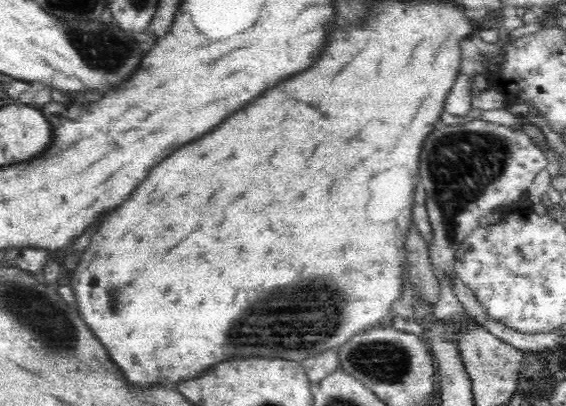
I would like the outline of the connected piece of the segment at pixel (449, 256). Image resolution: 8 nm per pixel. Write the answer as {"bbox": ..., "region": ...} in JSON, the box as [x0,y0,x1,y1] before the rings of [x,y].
{"bbox":[419,119,549,320],"region":[[[475,119],[463,124],[441,124],[437,132],[425,140],[419,173],[426,190],[425,206],[432,226],[428,255],[440,289],[433,319],[449,320],[449,316],[461,316],[466,310],[452,286],[458,245],[479,226],[482,216],[493,213],[500,206],[521,203],[524,200],[521,194],[531,187],[537,174],[545,171],[549,163],[546,152],[525,133],[524,126],[513,129]]]}

